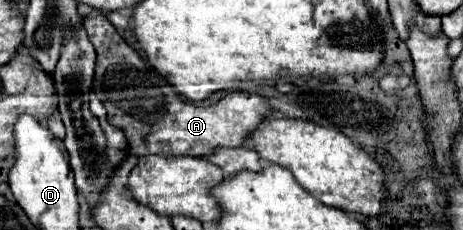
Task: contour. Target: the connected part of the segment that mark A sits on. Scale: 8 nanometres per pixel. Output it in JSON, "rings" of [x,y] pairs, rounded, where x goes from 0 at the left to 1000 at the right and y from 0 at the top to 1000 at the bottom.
{"rings":[[[495,400],[469,452],[421,461],[413,443],[391,443],[387,487],[352,478],[348,513],[330,539],[305,530],[283,496],[244,478],[235,496],[235,530],[266,565],[279,652],[287,678],[443,678],[443,661],[460,661],[460,643],[508,643],[533,609],[542,557],[551,557],[572,504],[585,496],[585,470],[568,417],[533,409],[533,400]]]}

